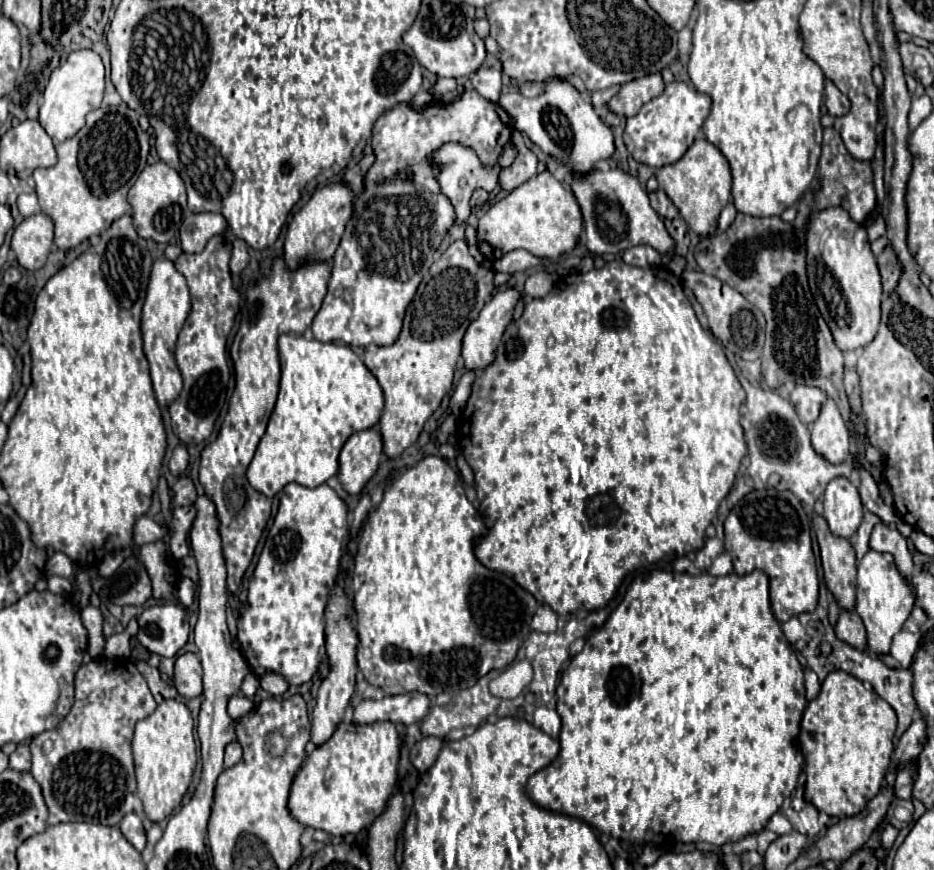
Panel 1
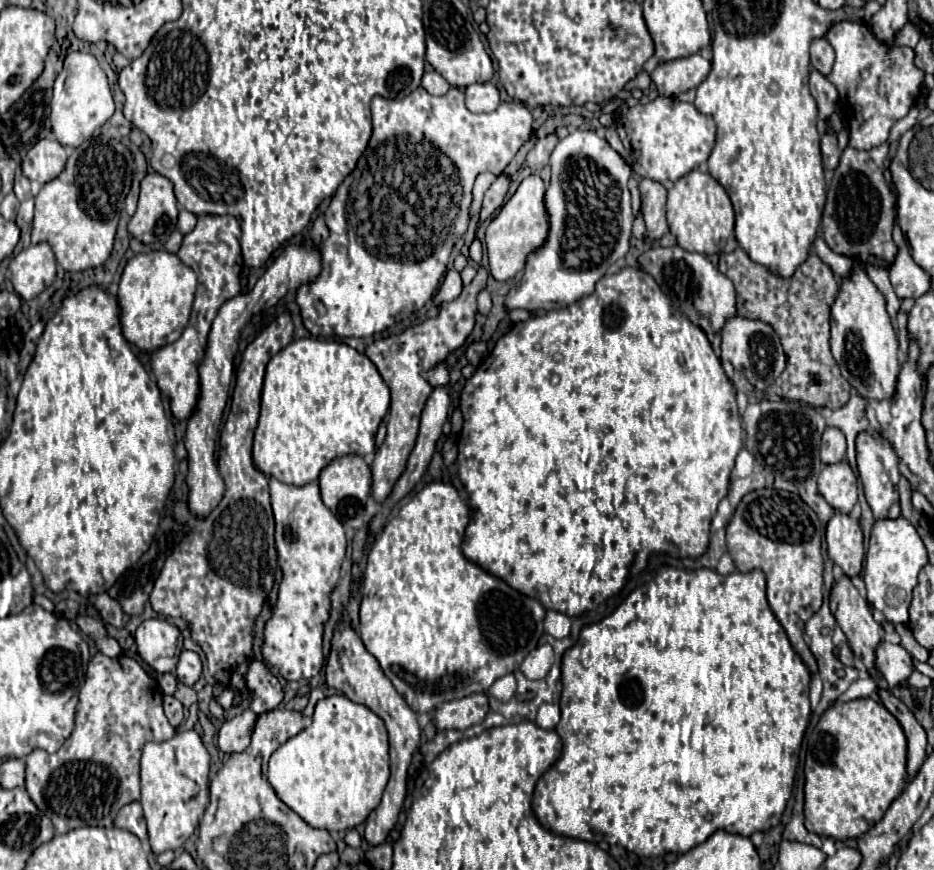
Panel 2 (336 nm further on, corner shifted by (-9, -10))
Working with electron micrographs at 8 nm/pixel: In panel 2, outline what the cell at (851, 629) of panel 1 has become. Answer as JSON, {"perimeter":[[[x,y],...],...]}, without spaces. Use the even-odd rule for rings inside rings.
{"perimeter":[[[880,642],[876,650],[876,662],[878,662],[878,670],[882,672],[890,688],[908,686],[908,678],[914,670],[914,662],[912,656],[900,644]]]}

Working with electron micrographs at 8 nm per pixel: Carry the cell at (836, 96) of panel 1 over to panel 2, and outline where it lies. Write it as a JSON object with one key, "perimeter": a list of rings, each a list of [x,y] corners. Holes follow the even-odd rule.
{"perimeter":[[[826,36],[812,40],[810,56],[812,56],[812,66],[816,70],[820,70],[824,76],[828,76],[828,72],[832,70],[832,64],[834,64],[834,50],[832,50],[830,42],[826,40]]]}

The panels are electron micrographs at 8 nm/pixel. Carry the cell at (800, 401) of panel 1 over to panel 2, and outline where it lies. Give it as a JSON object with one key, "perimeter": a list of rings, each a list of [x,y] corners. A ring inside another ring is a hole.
{"perimeter":[[[828,428],[822,436],[820,456],[824,464],[838,464],[844,460],[846,454],[846,440],[838,428]]]}

